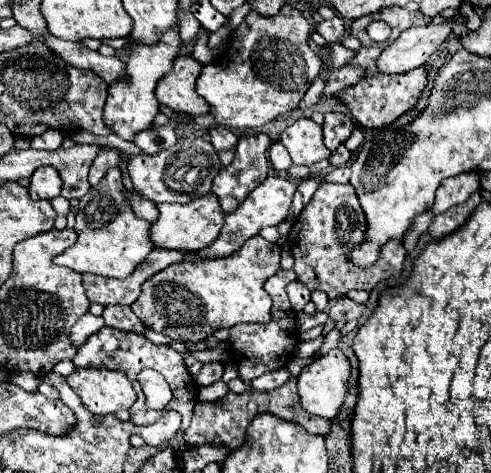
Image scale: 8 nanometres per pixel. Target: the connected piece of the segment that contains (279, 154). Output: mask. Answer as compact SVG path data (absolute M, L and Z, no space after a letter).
M273 142L271 148L269 148L269 160L271 160L271 166L281 172L281 170L287 170L293 162L291 162L291 156L289 152L285 150L285 146L281 142Z

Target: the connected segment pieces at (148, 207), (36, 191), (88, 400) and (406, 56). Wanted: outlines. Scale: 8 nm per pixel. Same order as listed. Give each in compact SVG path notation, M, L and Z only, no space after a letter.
M123 188L123 192L125 192L125 196L127 196L127 200L129 200L129 204L131 204L133 212L135 212L135 216L139 216L139 218L143 218L147 222L155 222L157 220L159 212L157 212L157 206L151 200L135 196L135 194L129 194L125 188Z
M37 168L31 176L29 184L29 194L33 200L51 200L61 194L61 184L59 184L59 174L55 168Z
M77 368L67 376L67 384L91 412L101 416L127 410L137 400L129 378L119 370Z
M455 16L453 20L401 32L401 36L391 42L379 56L379 70L387 74L401 74L425 64L433 52L441 50L453 26L465 22L467 18Z

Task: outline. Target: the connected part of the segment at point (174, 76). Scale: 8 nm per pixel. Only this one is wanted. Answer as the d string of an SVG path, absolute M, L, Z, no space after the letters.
M179 56L173 62L171 72L159 80L155 96L159 104L179 108L179 112L191 112L193 116L207 114L207 104L195 92L195 82L201 74L201 64L191 56Z

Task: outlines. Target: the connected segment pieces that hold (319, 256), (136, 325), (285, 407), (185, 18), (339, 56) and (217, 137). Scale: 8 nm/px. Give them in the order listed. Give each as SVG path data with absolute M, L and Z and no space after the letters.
M325 182L313 196L313 200L303 208L297 216L288 240L293 242L291 252L297 260L297 276L309 290L323 290L329 298L341 298L349 290L373 290L381 282L397 278L403 270L405 248L403 244L387 244L383 248L383 256L379 264L371 268L355 268L355 264L347 264L347 248L351 244L359 244L363 238L363 210L359 208L359 200L355 188L351 184L333 184Z
M105 306L103 320L111 328L125 330L125 332L135 332L139 336L145 336L143 322L133 314L133 310L129 306Z
M289 378L281 388L273 390L273 392L255 392L255 390L247 390L243 394L235 394L229 392L225 398L221 398L219 402L197 402L195 404L195 412L193 412L193 420L191 426L185 430L185 442L189 446L199 446L199 444L223 444L229 448L239 448L239 444L245 442L245 432L249 422L257 416L257 414L275 414L283 420L291 420L301 424L307 432L311 434L319 434L325 436L331 430L331 420L327 418L319 418L319 416L311 416L309 412L305 412L301 408L299 402L299 392L297 392L297 378Z
M179 12L179 18L181 18L181 24L179 24L179 36L183 42L189 42L193 40L193 36L197 34L199 30L199 20L189 14L189 12Z
M340 43L333 44L329 47L329 58L332 61L334 68L344 66L354 55L355 51L344 47Z
M215 126L215 128L209 130L209 136L211 136L211 144L215 144L215 150L217 152L221 152L225 148L235 150L235 146L237 146L237 136L229 128Z

